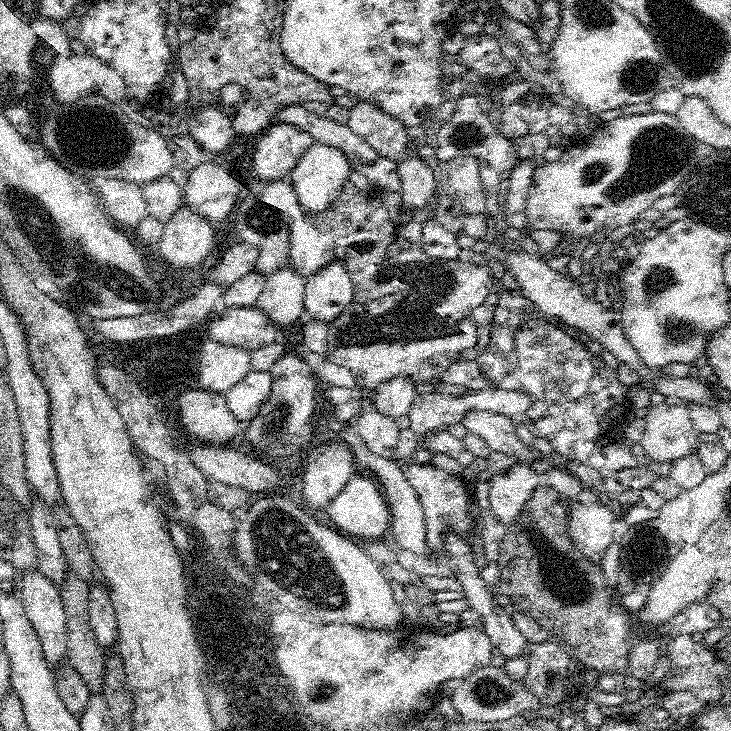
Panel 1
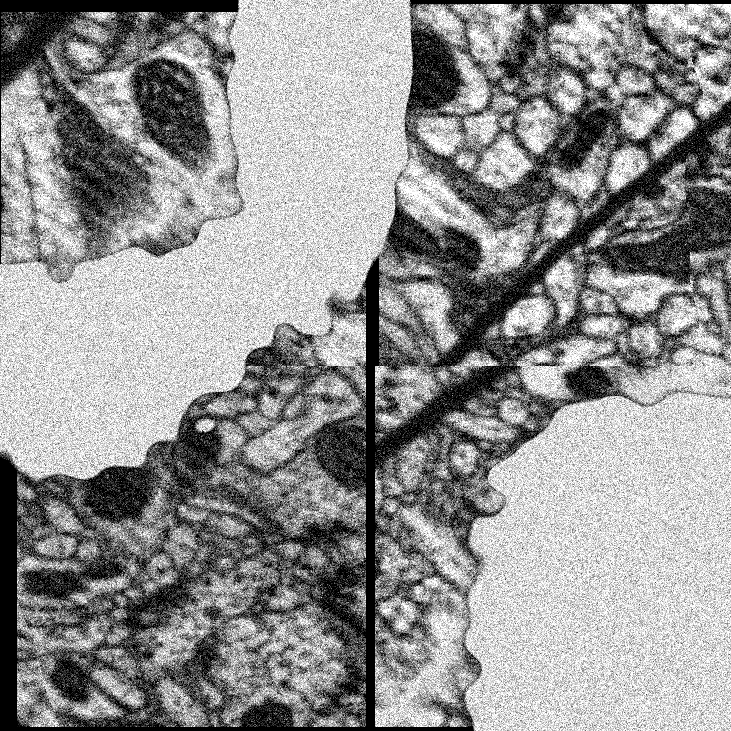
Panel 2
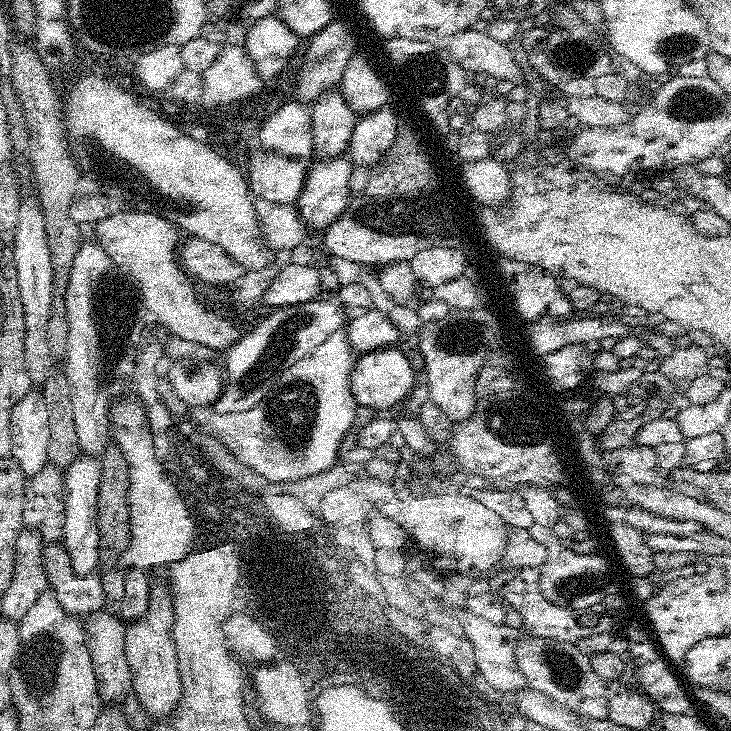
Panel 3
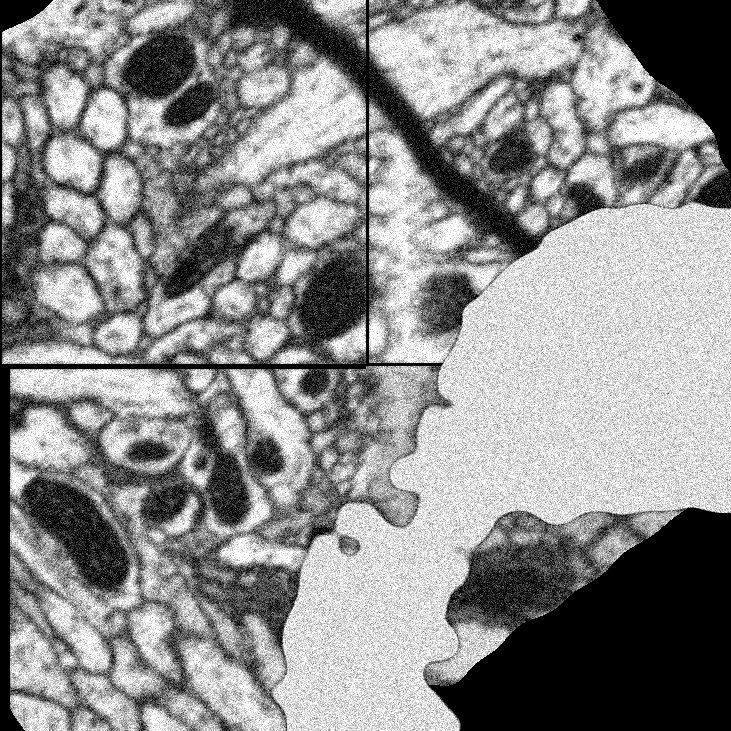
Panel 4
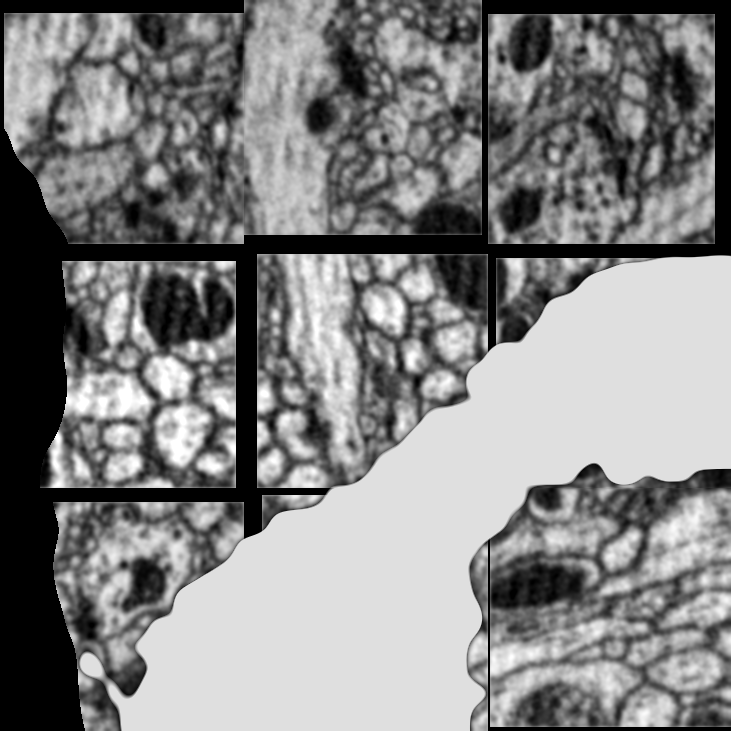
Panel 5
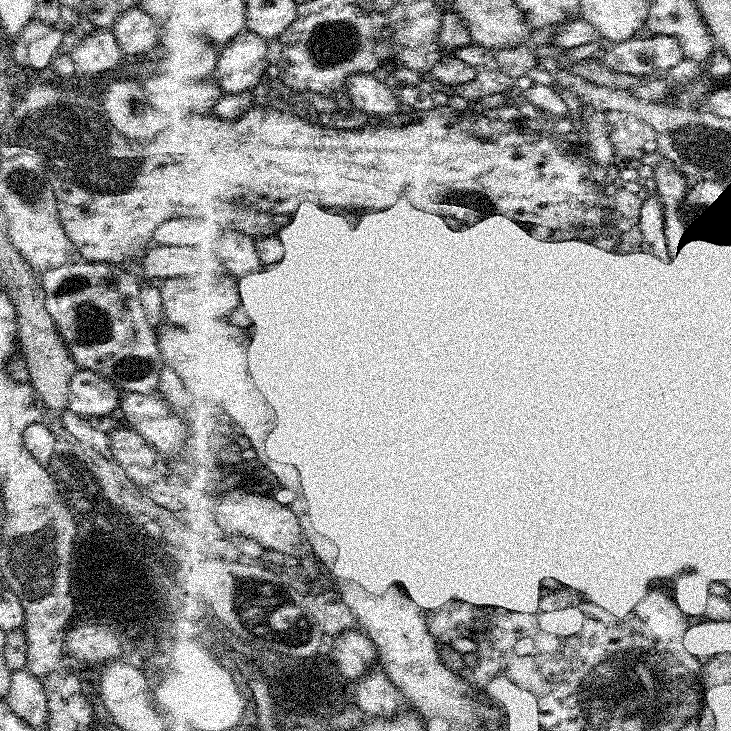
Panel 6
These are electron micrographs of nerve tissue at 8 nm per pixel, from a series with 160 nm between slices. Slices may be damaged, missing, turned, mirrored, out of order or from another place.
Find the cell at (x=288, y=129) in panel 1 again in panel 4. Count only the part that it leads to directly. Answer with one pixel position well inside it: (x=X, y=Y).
(x=65, y=91)

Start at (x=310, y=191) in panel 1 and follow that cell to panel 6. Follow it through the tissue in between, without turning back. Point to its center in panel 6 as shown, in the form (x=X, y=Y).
(x=270, y=9)

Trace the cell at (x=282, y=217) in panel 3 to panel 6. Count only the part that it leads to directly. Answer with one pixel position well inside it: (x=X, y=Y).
(x=182, y=231)

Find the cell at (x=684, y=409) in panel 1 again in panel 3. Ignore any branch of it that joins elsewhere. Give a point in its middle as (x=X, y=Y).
(x=688, y=363)

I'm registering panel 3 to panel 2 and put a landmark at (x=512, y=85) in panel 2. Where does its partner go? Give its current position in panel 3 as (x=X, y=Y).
(x=235, y=24)

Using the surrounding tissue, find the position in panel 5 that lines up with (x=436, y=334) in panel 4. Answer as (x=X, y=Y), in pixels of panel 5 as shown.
(x=553, y=208)

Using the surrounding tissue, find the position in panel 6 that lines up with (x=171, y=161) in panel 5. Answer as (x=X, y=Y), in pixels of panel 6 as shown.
(x=478, y=62)

